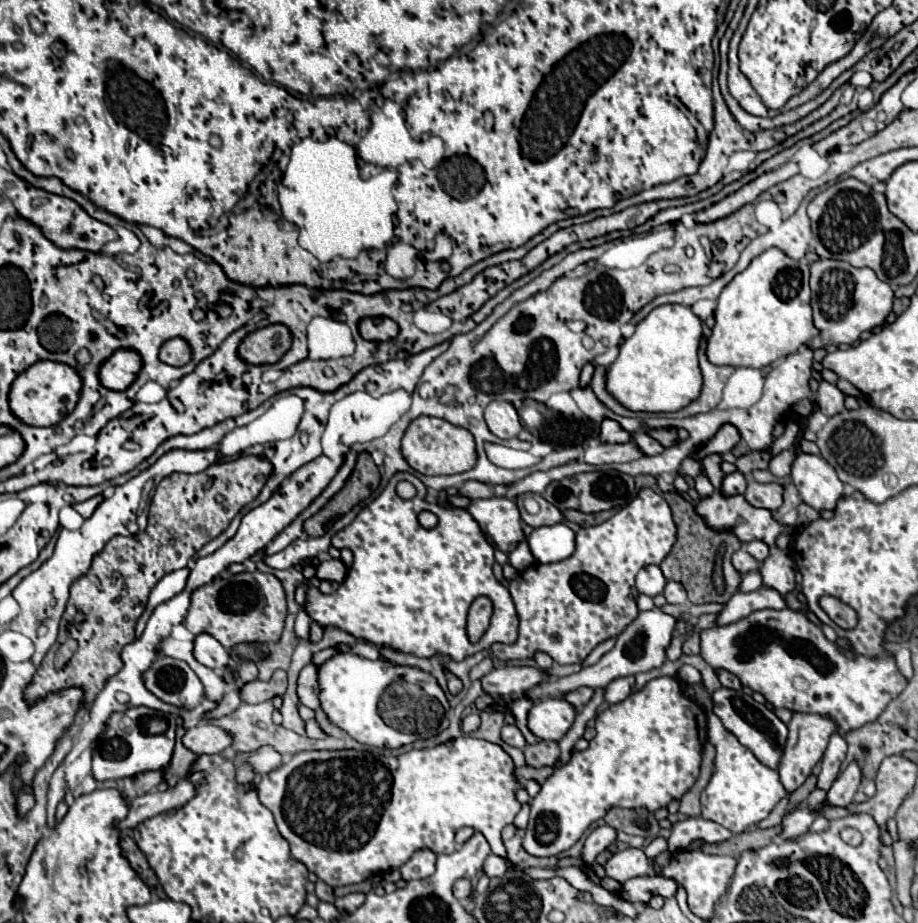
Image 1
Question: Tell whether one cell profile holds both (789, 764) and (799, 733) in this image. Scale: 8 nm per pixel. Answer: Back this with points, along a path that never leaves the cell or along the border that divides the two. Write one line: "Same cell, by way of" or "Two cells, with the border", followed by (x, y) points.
Same cell, by way of (801, 751)

